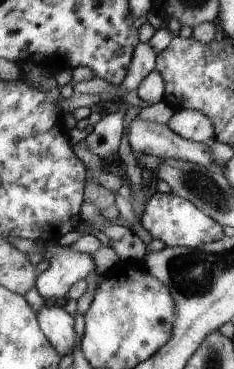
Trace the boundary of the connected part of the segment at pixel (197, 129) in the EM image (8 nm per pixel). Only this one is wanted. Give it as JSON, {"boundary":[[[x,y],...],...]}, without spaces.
{"boundary":[[[178,109],[167,122],[176,134],[198,142],[215,136],[214,125],[208,116],[194,109]]]}

